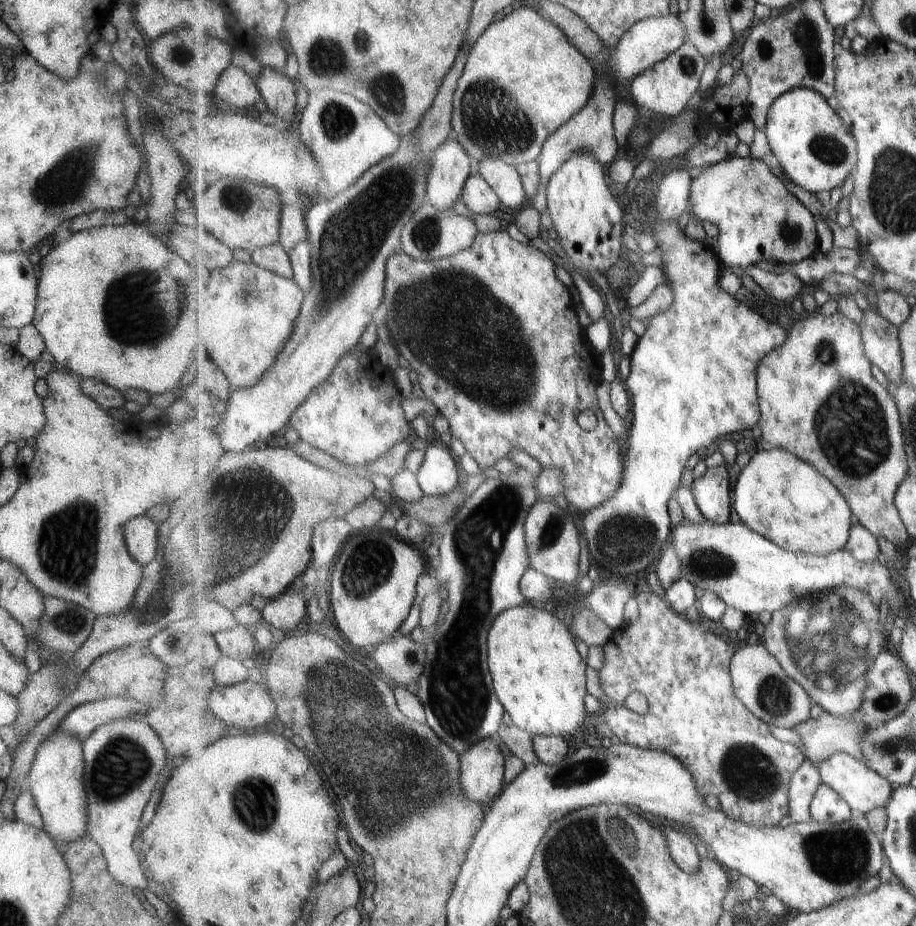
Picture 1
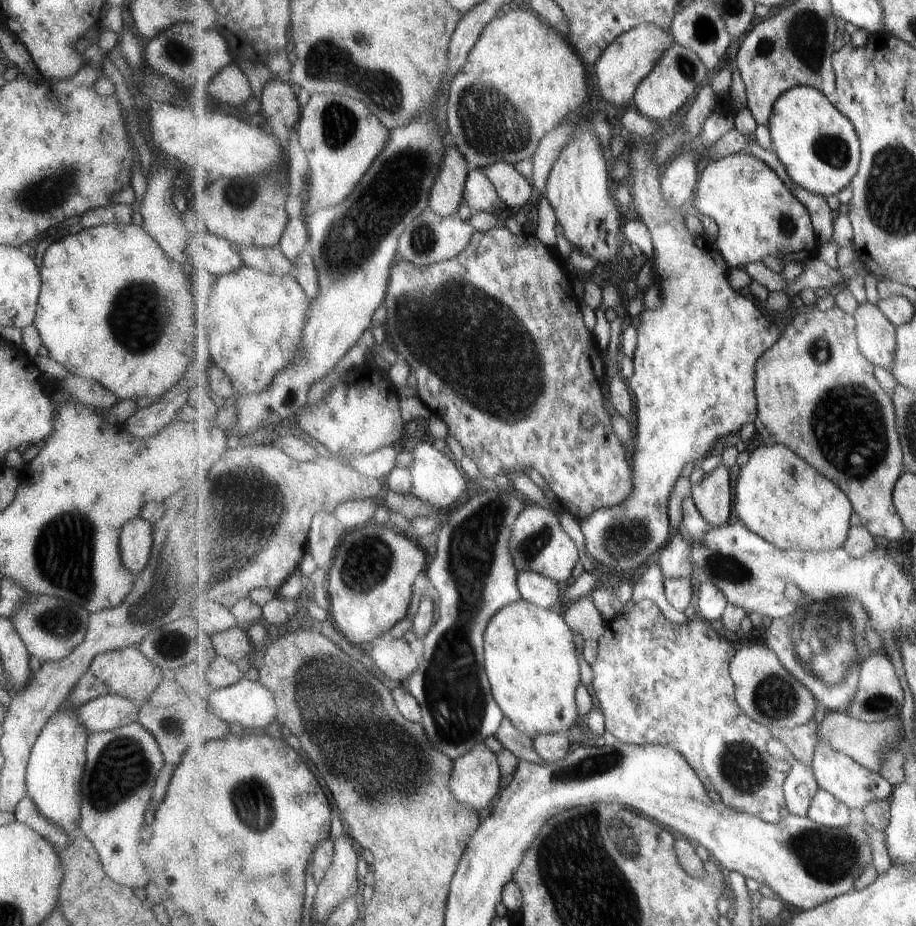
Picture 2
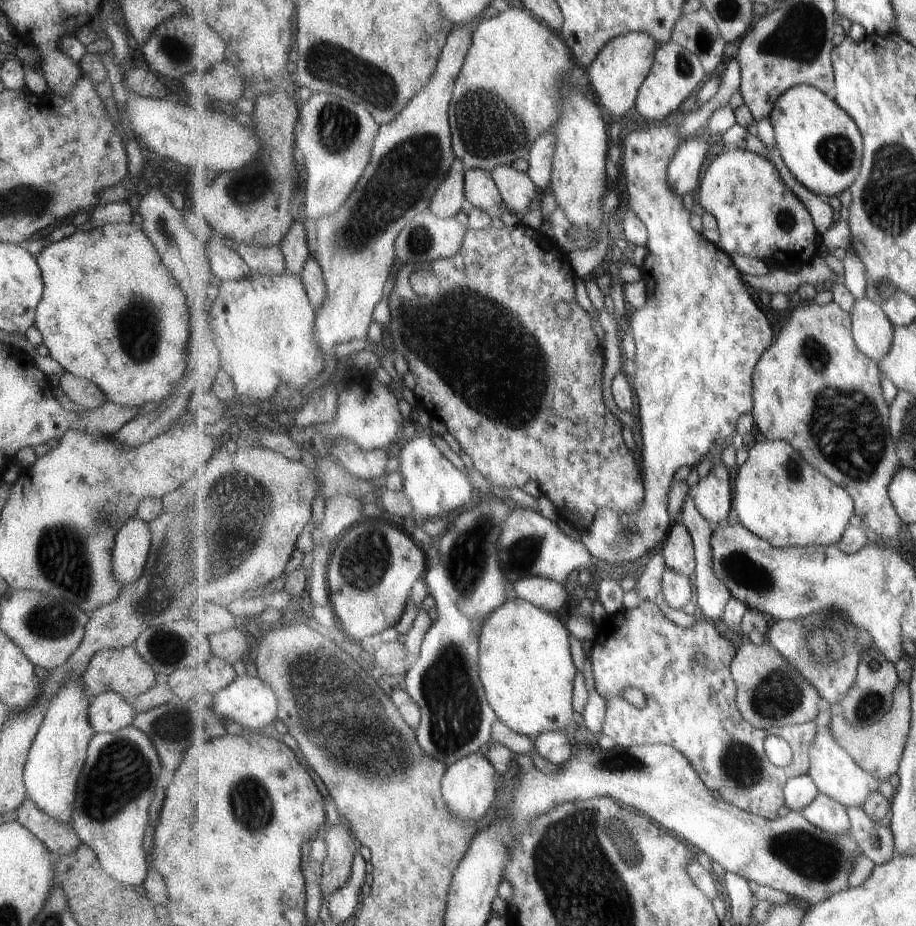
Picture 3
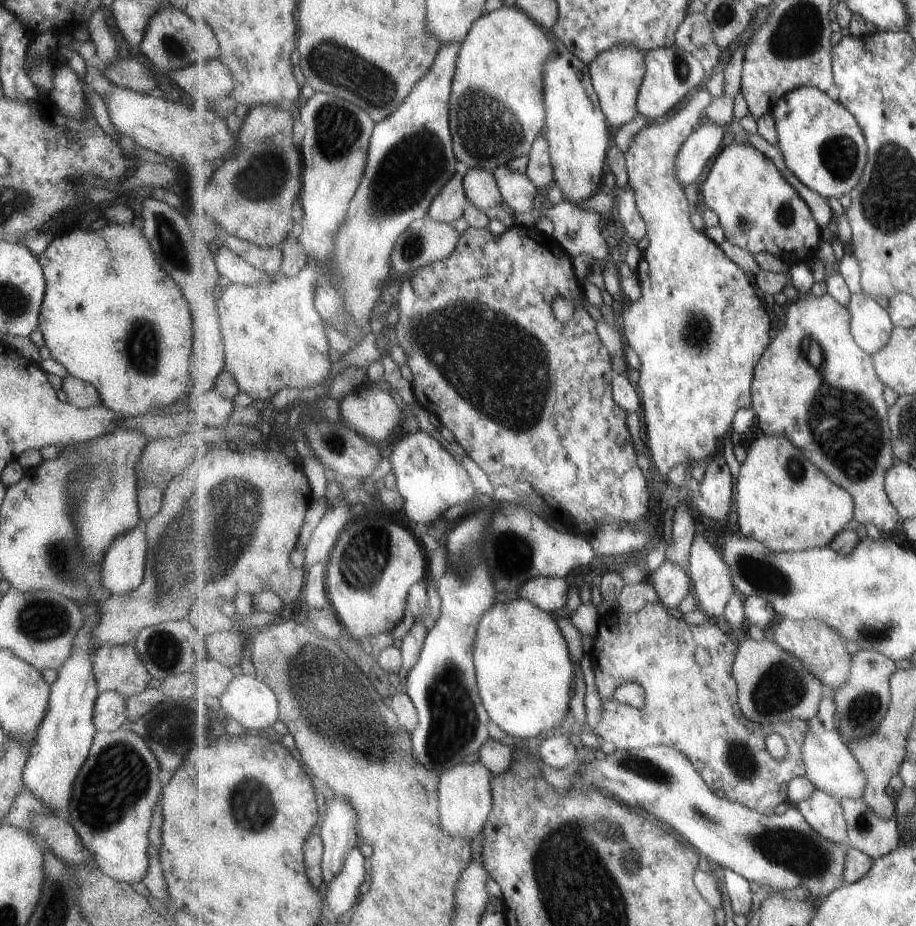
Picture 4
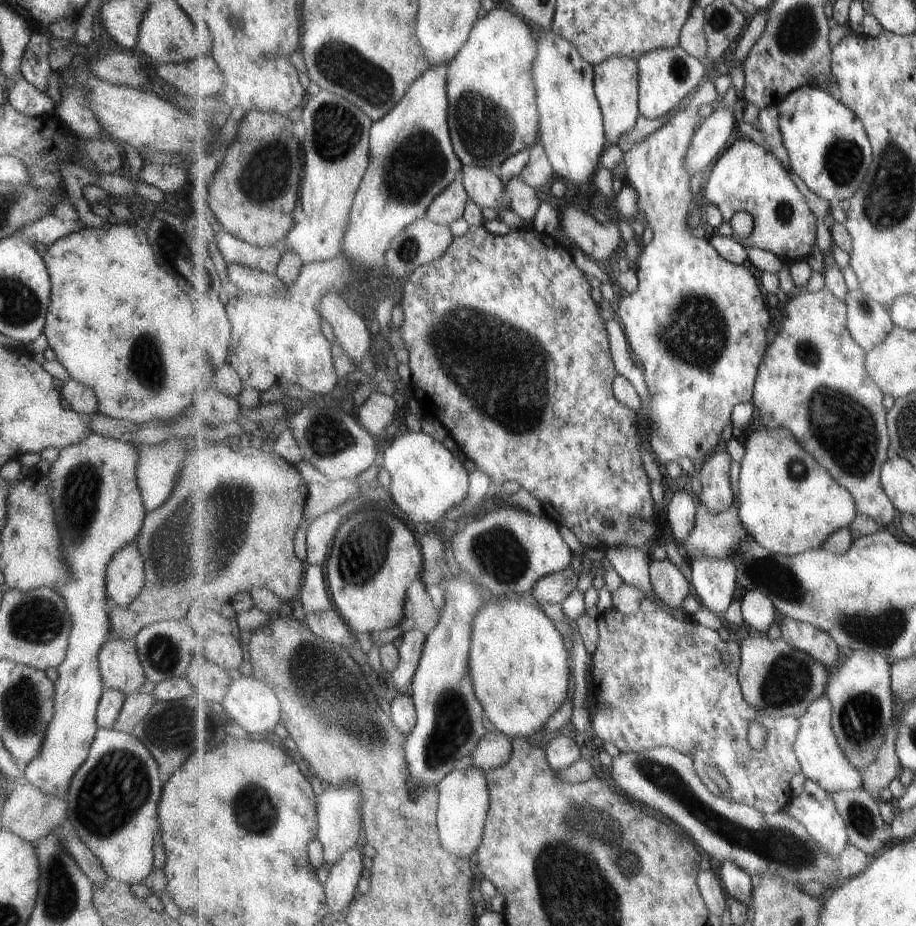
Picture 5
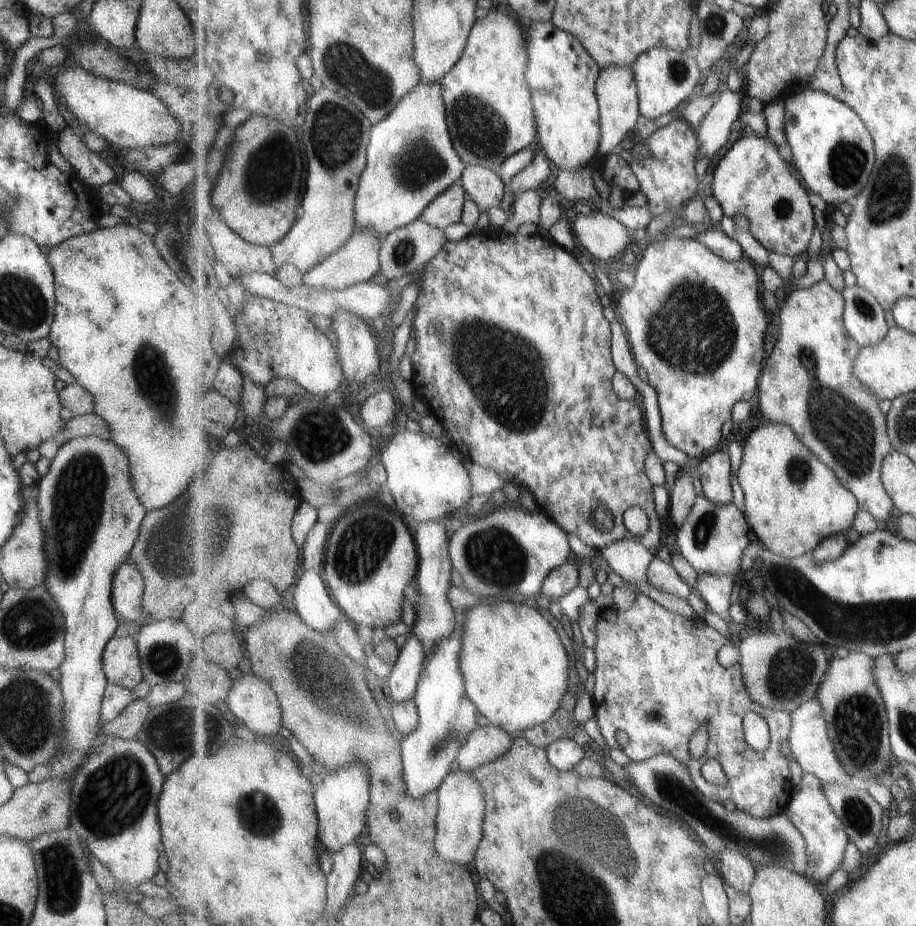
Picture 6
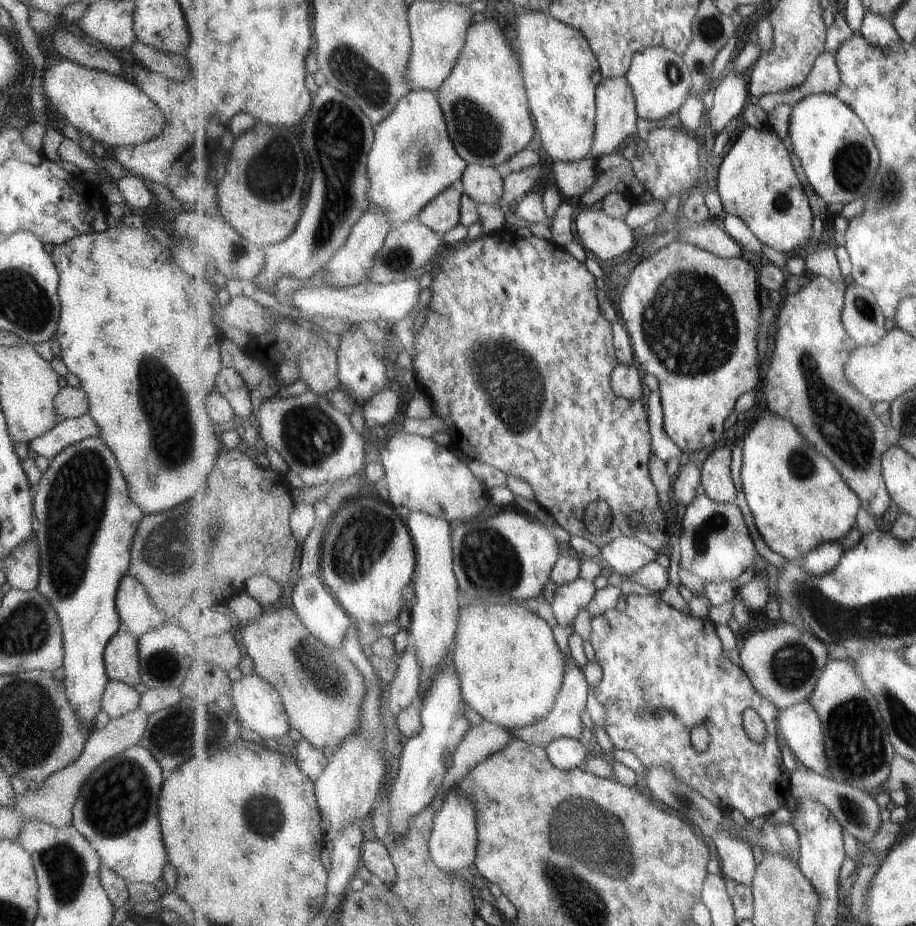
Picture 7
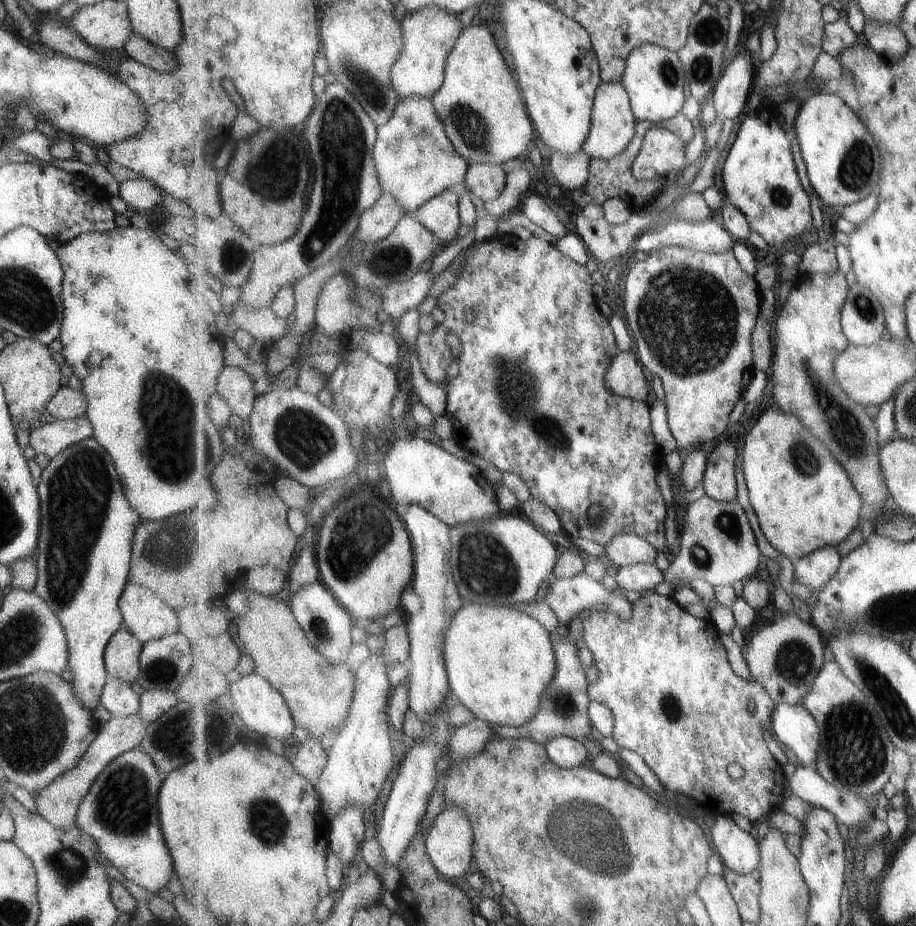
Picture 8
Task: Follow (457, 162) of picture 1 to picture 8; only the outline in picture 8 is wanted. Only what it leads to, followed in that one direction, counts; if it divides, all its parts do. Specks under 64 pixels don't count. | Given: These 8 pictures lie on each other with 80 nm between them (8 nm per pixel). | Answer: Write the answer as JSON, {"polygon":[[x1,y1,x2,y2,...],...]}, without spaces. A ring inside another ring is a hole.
{"polygon":[[451,188,426,202,415,217,436,234,442,246,453,243,460,236,460,195]]}

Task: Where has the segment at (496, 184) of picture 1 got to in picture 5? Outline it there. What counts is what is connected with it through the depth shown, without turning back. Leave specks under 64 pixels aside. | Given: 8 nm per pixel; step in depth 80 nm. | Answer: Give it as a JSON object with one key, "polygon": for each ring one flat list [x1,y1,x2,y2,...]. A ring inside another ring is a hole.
{"polygon":[[521,177,512,178,506,185,504,183,504,189,509,206,530,224,542,203,537,189,530,187]]}

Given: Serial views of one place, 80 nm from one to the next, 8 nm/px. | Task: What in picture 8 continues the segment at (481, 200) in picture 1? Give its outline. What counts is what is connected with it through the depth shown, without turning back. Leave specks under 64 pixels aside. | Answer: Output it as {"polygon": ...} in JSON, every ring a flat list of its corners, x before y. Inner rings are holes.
{"polygon":[[470,163,465,186,485,202,498,199,506,187,506,176,499,166,489,163]]}

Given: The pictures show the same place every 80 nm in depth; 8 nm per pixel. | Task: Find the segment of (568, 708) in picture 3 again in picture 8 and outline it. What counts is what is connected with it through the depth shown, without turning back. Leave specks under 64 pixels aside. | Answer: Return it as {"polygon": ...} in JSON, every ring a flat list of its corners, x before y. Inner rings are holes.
{"polygon":[[465,602,445,643,450,690,477,719,520,727,540,712,544,694,556,680,557,661,549,632,519,607]]}

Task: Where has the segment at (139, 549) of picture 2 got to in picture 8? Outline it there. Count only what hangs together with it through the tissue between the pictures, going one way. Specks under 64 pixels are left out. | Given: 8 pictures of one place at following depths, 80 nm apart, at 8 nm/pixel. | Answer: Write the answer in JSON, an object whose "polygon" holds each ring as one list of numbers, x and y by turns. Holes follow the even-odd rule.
{"polygon":[[126,582,118,607,123,627,142,643,178,631,176,611,145,587]]}

